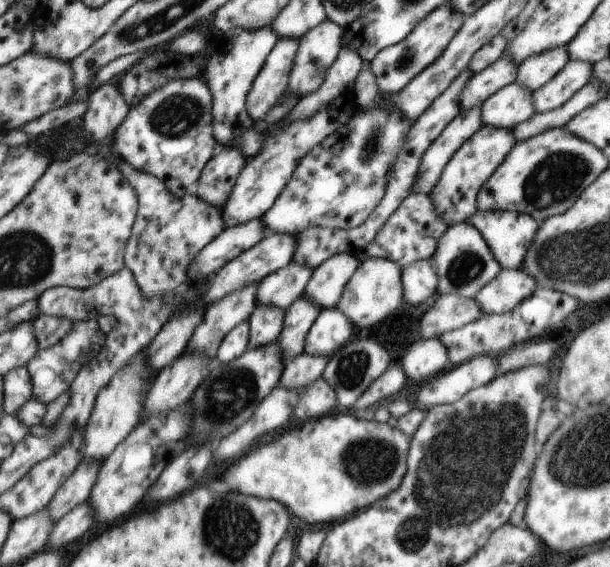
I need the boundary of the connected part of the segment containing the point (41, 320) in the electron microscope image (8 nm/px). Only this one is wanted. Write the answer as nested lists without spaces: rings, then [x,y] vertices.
[[[40,314],[33,321],[38,339],[38,350],[48,350],[60,344],[74,330],[74,321],[66,316]]]

